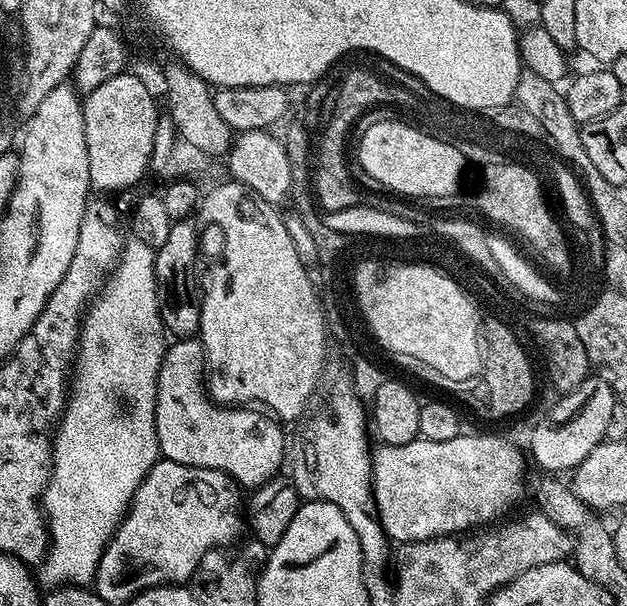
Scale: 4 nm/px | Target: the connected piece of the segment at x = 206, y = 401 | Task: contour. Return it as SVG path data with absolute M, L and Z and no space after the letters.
M177 338L166 347L165 357L161 363L159 370L159 378L157 379L157 401L155 402L155 434L159 438L159 446L161 447L161 456L171 462L179 462L183 466L199 466L200 468L210 468L211 470L223 470L237 481L238 485L245 490L256 490L262 484L274 479L278 475L277 472L281 468L281 463L287 460L287 440L285 444L285 436L281 433L282 425L278 423L272 415L266 414L264 411L258 410L253 406L222 406L209 395L207 391L207 365L205 362L205 351L201 349L201 341L197 338Z

